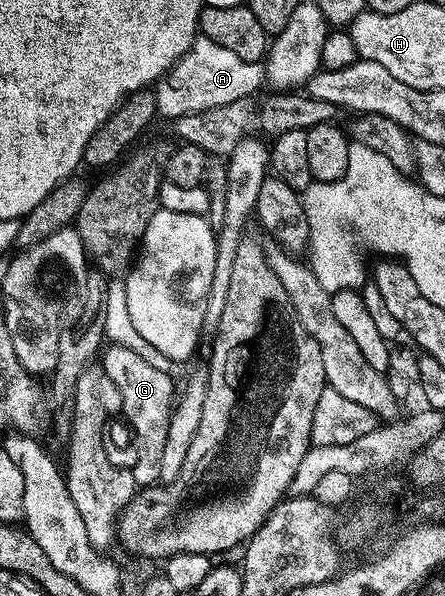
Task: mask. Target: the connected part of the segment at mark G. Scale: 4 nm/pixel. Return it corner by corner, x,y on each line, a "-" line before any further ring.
112,344
105,347
102,352
102,367
107,372
113,382
117,384
118,390
121,392
121,406
123,408
122,416
131,428
131,435
134,437
137,460
131,467
133,474
136,476
137,485
144,486
149,483
148,476
159,478
162,474
162,454
166,447
166,434
170,430
170,418
174,407
174,392
172,396
172,380
167,376
165,369
159,369
150,366
149,363
142,358
142,354
134,354
134,350
130,350
121,344

